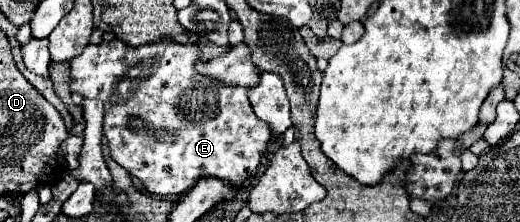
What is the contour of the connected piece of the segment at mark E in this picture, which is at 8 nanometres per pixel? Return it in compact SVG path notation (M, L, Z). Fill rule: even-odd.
M121 39L101 41L99 45L87 45L85 51L71 61L71 93L103 101L103 135L107 137L111 157L139 179L147 193L179 195L191 189L201 177L217 177L233 185L243 185L259 167L271 139L267 123L251 109L247 89L241 85L223 85L213 77L201 75L195 71L197 63L197 45L183 45L171 39L145 43L143 47L125 45Z

